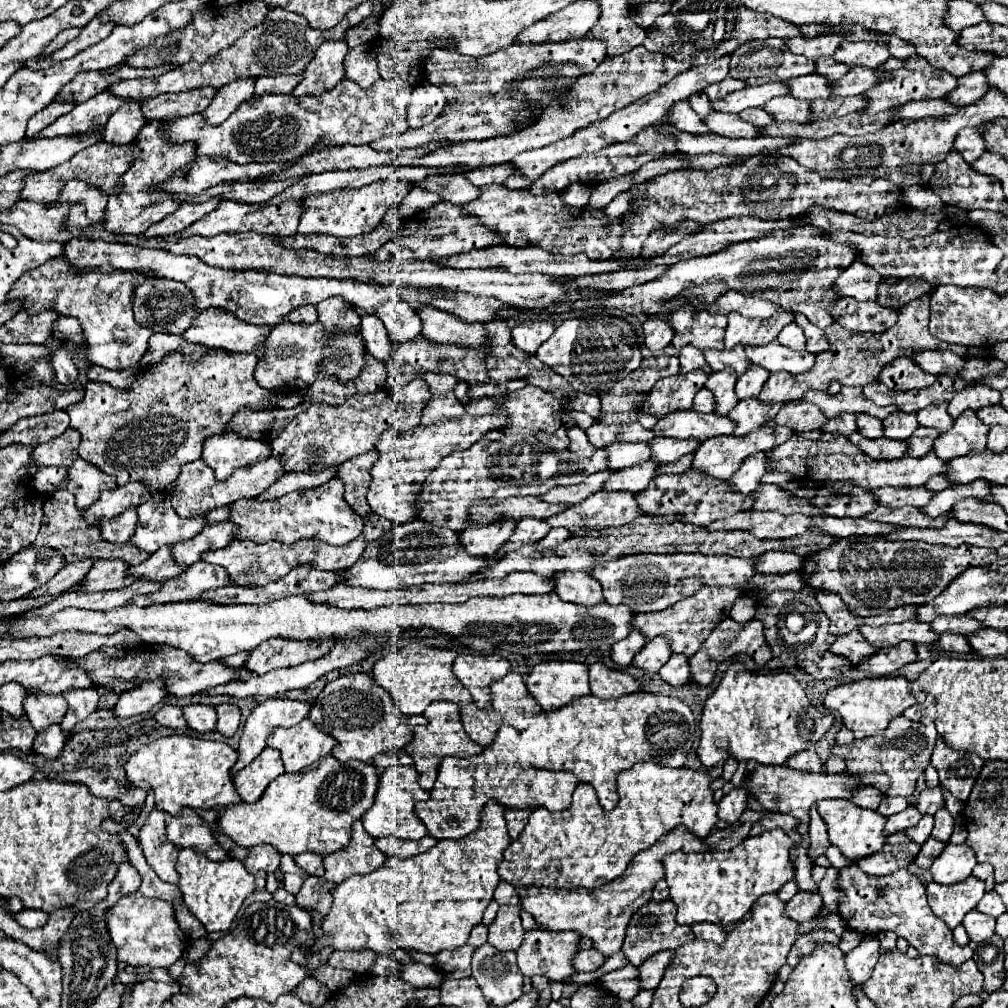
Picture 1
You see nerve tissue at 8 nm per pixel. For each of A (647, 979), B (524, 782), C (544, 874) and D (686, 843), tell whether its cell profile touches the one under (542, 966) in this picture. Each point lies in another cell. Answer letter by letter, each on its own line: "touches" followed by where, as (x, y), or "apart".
A: apart
B: apart
C: apart
D: touches (560, 929)

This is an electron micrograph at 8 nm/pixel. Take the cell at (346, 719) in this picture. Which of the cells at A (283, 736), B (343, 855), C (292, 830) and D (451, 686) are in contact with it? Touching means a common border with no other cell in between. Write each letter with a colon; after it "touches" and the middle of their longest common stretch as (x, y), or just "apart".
A: touches (324, 733)
B: apart
C: touches (348, 759)
D: touches (392, 698)

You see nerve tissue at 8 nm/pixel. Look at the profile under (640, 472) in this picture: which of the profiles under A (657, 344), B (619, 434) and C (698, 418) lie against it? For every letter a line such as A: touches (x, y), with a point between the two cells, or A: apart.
A: apart
B: apart
C: apart

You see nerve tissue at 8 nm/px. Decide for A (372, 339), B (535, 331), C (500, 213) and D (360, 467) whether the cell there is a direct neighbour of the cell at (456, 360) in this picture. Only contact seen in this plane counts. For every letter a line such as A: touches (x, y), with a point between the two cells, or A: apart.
A: touches (391, 355)
B: touches (516, 345)
C: apart
D: apart

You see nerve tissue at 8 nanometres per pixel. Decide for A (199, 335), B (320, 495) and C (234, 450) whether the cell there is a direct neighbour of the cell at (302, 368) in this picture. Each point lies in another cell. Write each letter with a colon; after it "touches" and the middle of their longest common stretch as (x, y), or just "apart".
A: touches (264, 343)
B: apart
C: apart

